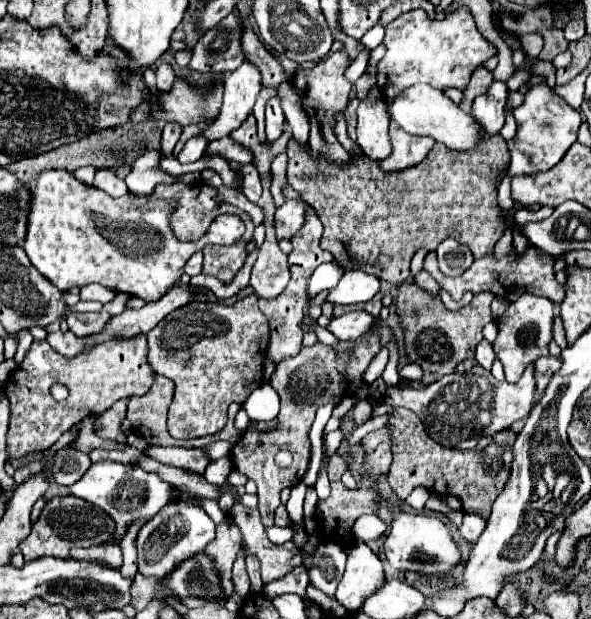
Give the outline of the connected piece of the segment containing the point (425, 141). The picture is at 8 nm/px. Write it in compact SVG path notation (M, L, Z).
M390 120L390 142L392 154L380 160L382 170L404 170L406 166L414 166L422 162L428 150L434 146L434 138L410 136L394 120Z

